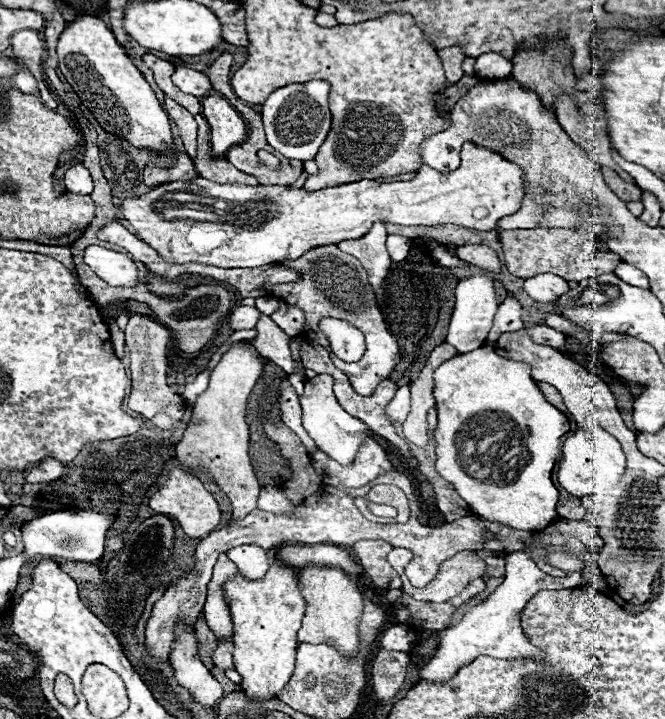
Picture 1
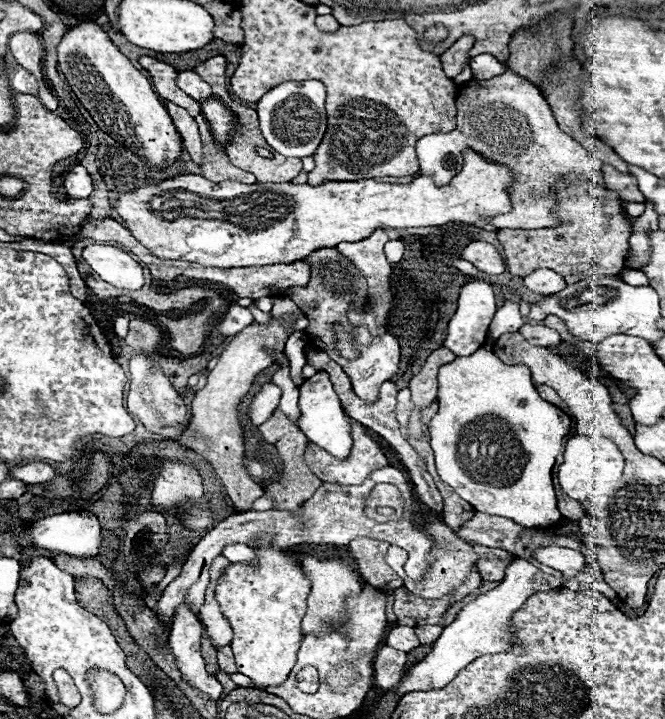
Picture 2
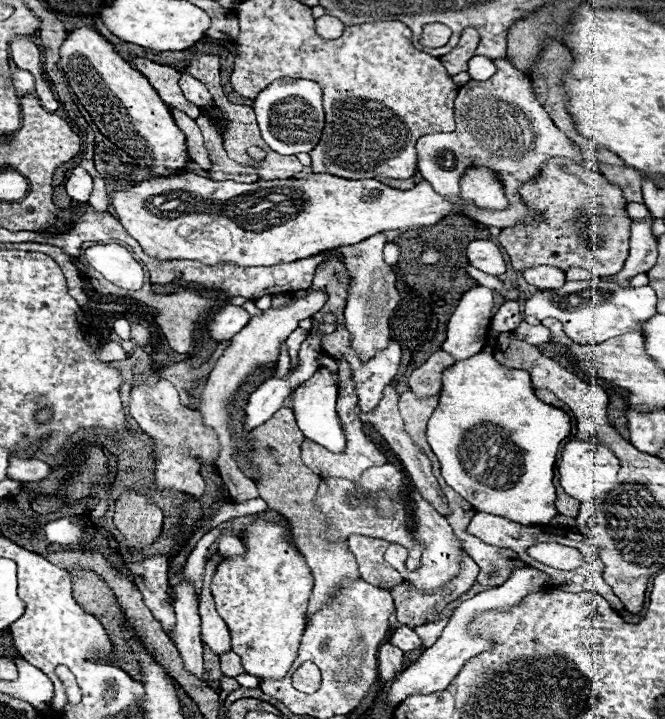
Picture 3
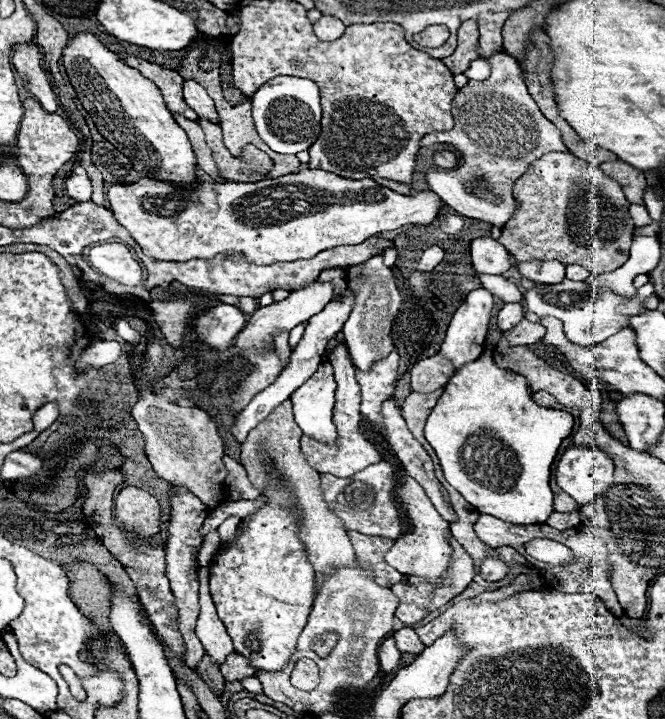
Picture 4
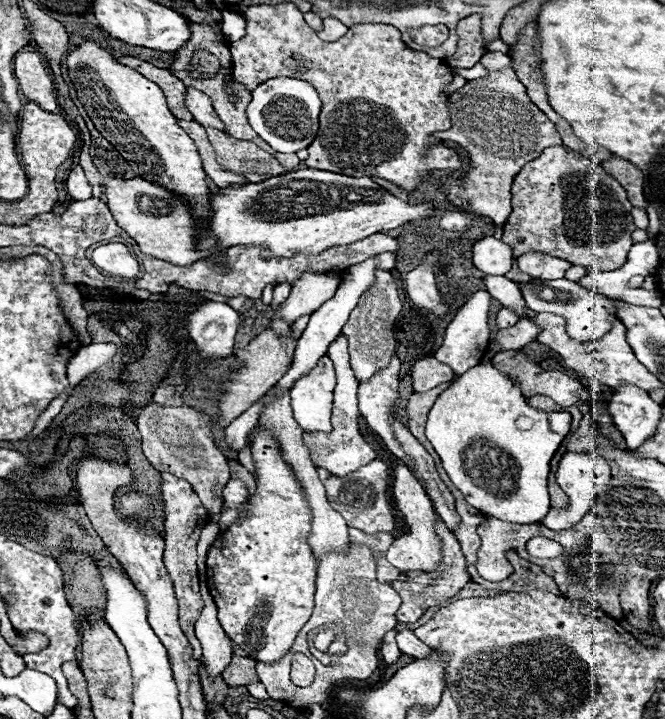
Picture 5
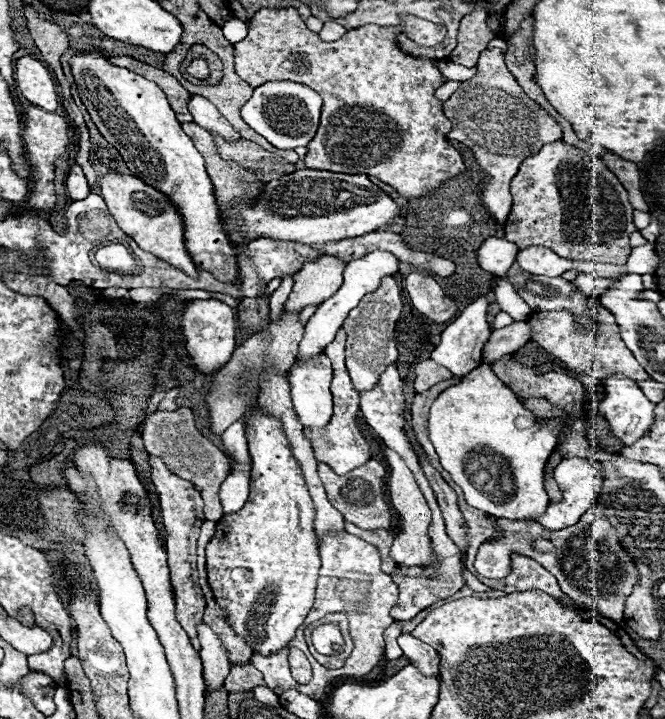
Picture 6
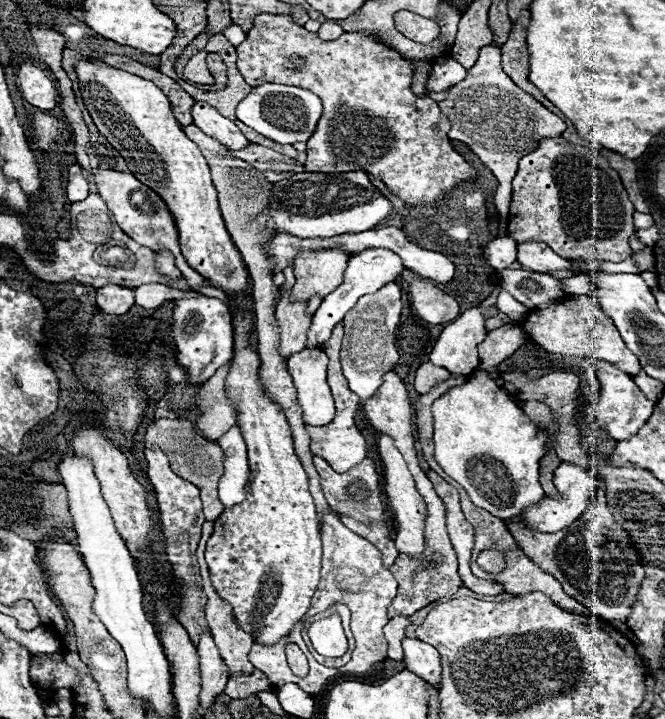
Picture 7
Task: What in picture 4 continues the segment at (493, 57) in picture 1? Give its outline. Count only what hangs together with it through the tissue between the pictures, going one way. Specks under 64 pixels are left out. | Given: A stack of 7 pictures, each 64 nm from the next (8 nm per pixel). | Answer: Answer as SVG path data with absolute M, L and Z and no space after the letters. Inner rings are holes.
M478 58L470 64L470 68L464 72L464 76L468 76L470 80L486 80L486 76L490 76L490 66L486 64L484 58Z

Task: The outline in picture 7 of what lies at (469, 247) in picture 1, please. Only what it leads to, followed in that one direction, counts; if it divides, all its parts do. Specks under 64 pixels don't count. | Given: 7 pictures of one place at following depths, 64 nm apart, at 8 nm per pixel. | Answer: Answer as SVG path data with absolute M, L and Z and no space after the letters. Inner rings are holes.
M502 236L492 240L486 246L486 262L494 268L494 270L502 270L502 268L510 268L512 262L516 262L516 242L510 236Z

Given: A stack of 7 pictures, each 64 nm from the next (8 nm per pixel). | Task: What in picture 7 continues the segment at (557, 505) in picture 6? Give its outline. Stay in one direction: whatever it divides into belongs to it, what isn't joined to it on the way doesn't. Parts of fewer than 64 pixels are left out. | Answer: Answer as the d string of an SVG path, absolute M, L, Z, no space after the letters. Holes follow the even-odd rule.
M562 462L556 472L554 472L554 484L556 484L556 490L558 490L558 496L550 498L546 496L542 502L538 502L538 508L526 508L518 518L518 522L538 530L538 532L558 532L562 528L566 528L568 524L572 524L576 520L578 514L582 514L586 510L586 504L588 504L588 498L592 496L594 492L594 478L590 476L590 472L582 470L580 466L576 464L570 464L570 462Z

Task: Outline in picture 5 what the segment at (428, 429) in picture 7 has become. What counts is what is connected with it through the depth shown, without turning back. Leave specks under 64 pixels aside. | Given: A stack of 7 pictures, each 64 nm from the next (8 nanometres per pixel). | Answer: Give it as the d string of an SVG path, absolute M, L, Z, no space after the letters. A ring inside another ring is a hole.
M444 382L444 384L436 386L436 388L432 388L430 392L414 392L414 394L410 396L410 400L408 400L408 406L406 406L406 412L408 412L408 428L410 428L410 432L424 444L424 448L434 456L434 460L436 460L436 470L438 470L440 476L444 476L446 472L444 472L444 468L442 468L442 464L440 464L440 460L438 460L438 456L436 456L432 444L430 444L430 442L426 440L426 436L424 436L424 426L426 426L426 418L428 418L428 412L430 412L430 408L432 408L434 400L436 400L436 398L440 396L440 392L446 390L450 384L452 384L452 382Z

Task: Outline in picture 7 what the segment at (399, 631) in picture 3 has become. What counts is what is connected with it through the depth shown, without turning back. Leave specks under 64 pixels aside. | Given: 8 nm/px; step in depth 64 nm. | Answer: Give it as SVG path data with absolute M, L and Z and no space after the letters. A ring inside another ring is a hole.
M406 638L402 642L404 646L404 662L406 668L418 674L422 680L430 682L434 688L440 688L442 670L440 670L440 654L436 648L430 648L430 644L420 642L416 638Z

